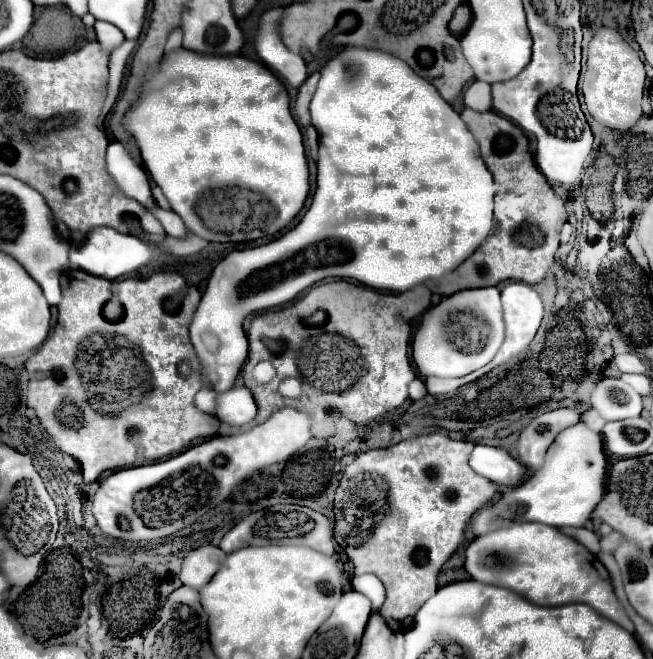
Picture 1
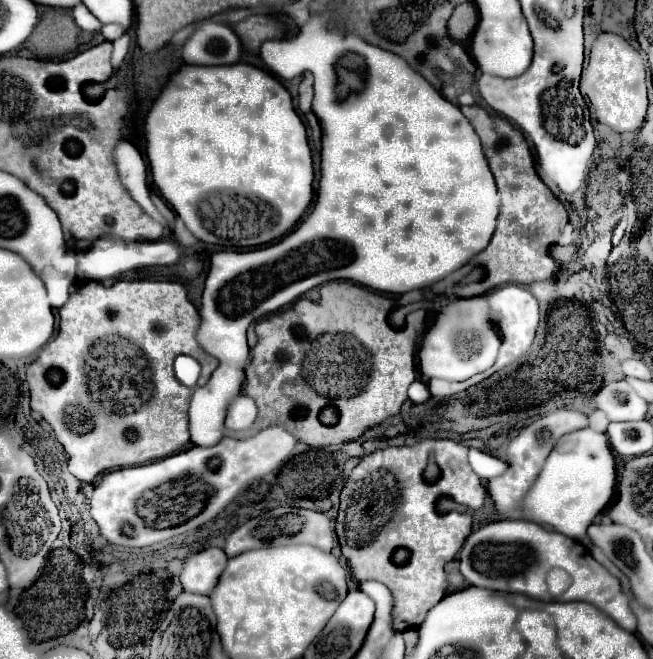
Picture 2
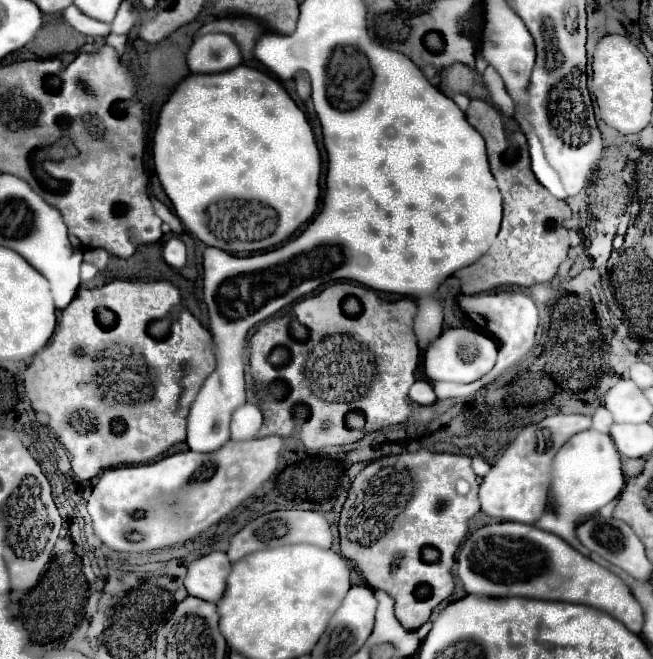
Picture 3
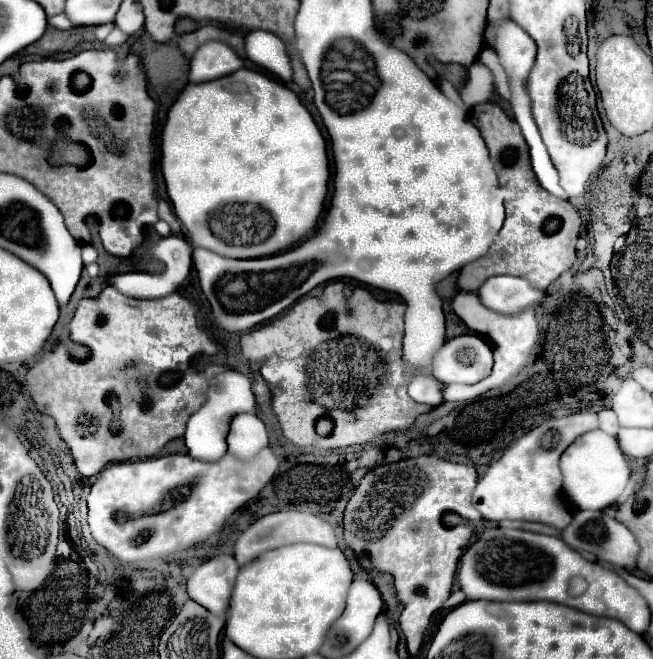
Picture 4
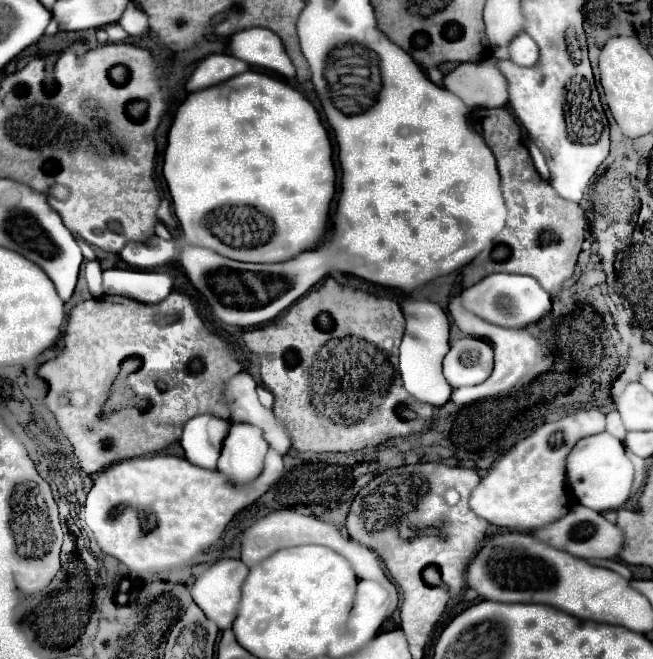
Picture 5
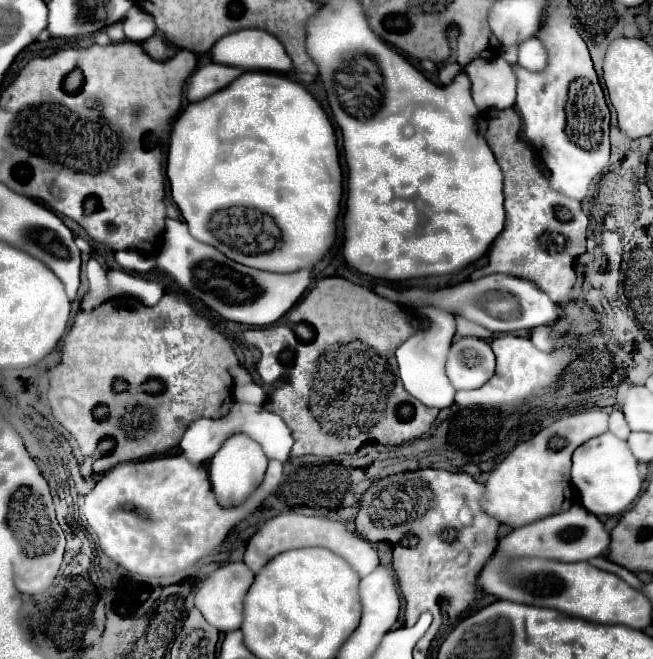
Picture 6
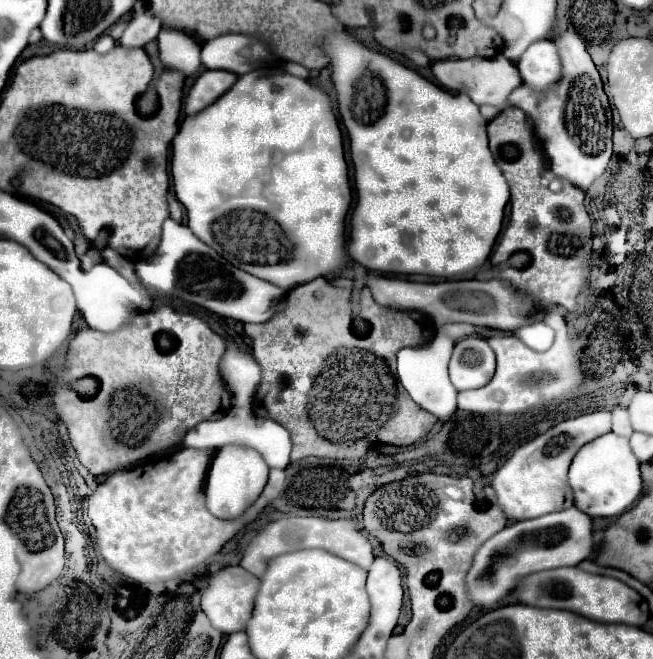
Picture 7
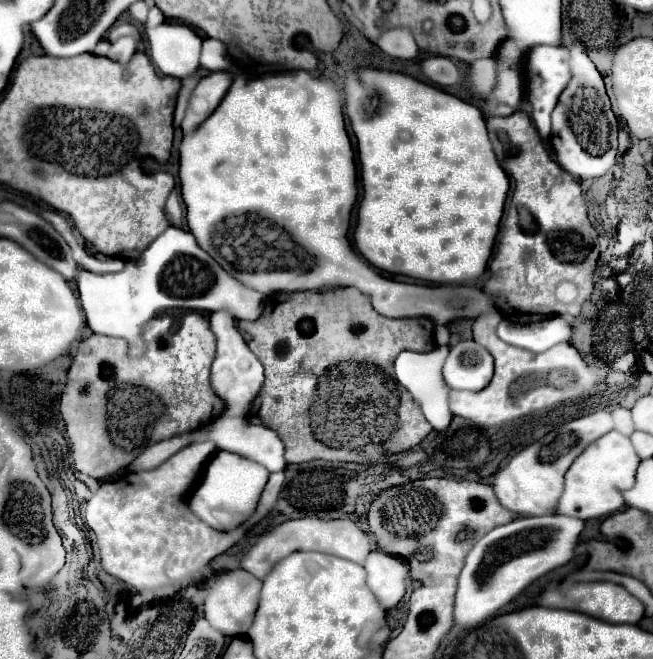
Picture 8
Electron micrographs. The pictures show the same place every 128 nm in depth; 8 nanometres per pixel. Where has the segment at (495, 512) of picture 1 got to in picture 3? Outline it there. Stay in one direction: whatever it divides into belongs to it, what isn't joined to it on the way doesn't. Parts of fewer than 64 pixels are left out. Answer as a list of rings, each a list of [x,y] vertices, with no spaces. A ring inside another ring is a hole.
[[[584,430],[574,434],[556,452],[552,460],[550,476],[552,478],[548,484],[546,506],[538,520],[538,526],[542,530],[548,530],[564,538],[574,548],[586,552],[586,548],[580,542],[574,542],[574,528],[580,522],[584,522],[588,516],[594,516],[602,506],[612,502],[624,486],[622,462],[620,462],[620,454],[616,452],[616,446],[612,444],[612,438],[598,430]]]

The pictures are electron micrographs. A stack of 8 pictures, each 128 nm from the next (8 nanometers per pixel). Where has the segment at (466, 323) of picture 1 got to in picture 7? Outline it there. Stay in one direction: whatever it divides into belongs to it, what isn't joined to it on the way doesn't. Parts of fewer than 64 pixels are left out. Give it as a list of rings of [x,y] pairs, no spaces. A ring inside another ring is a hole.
[[[468,336],[454,346],[450,360],[450,380],[456,390],[472,390],[486,386],[496,368],[496,358],[486,338]]]

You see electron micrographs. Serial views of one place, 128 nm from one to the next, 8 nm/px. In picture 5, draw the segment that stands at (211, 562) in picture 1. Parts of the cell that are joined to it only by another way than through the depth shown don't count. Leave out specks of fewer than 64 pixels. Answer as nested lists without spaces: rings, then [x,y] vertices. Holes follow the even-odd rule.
[[[222,558],[202,572],[192,584],[192,600],[204,610],[204,614],[216,622],[220,630],[232,626],[236,608],[240,602],[240,584],[248,574],[248,566],[242,560]]]

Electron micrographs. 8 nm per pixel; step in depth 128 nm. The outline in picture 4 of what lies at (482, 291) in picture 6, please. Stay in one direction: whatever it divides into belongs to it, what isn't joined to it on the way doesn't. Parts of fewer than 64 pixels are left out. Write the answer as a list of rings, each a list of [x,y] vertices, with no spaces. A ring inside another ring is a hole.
[[[494,276],[488,278],[478,290],[478,298],[484,306],[496,312],[520,312],[520,308],[538,306],[544,300],[544,292],[534,288],[524,278],[514,276]]]

